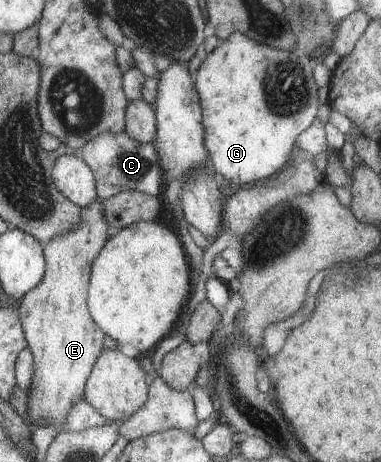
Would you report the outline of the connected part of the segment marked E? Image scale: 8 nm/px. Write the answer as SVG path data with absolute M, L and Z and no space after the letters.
M96 199L90 206L86 206L81 214L81 223L75 229L60 238L45 243L44 251L47 256L47 275L34 290L24 295L17 309L22 320L27 346L33 355L34 373L32 385L29 387L27 399L27 416L32 428L44 421L44 426L54 426L64 431L70 408L77 401L84 400L87 382L91 371L104 351L104 337L106 333L99 327L91 315L88 307L89 283L93 263L99 257L112 231L103 216L103 206L100 199Z

